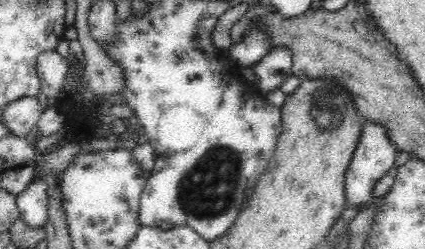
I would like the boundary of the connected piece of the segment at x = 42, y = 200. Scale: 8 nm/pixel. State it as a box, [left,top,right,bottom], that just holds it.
[16,177,48,229]

